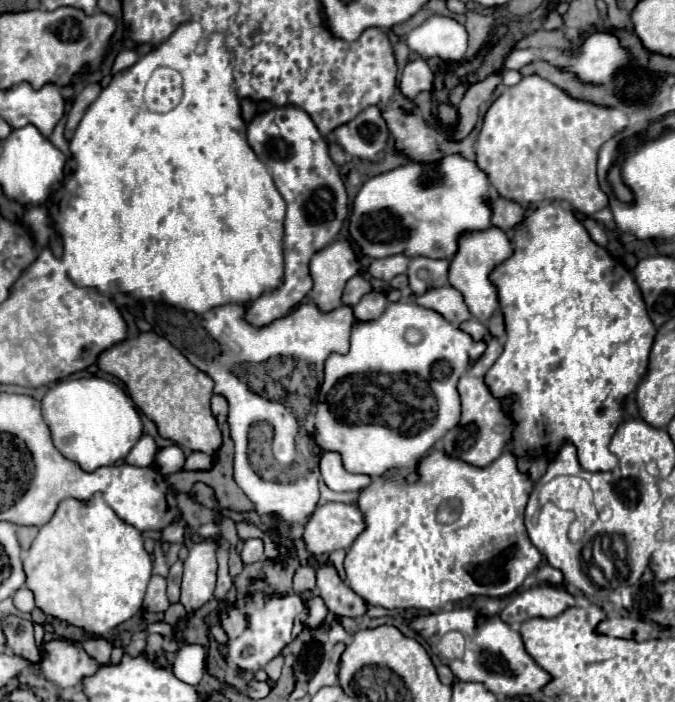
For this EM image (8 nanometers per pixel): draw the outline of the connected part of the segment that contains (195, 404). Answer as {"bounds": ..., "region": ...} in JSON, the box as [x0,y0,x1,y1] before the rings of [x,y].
{"bounds":[97,332,221,454],"region":[[[141,332],[101,352],[97,364],[103,372],[125,384],[133,404],[159,426],[163,438],[207,454],[213,454],[221,446],[221,432],[209,408],[213,380],[197,370],[169,340],[153,332]]]}

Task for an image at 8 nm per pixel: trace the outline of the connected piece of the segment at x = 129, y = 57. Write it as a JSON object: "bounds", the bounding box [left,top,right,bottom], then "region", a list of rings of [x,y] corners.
{"bounds":[113,48,139,72],"region":[[[125,48],[121,50],[117,56],[115,56],[115,62],[113,62],[113,72],[119,72],[119,70],[125,70],[129,66],[133,66],[135,62],[139,60],[139,54],[131,48]]]}

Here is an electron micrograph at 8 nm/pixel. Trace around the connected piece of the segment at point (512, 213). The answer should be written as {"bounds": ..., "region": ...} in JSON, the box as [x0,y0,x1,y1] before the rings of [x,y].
{"bounds":[489,196,525,230],"region":[[[501,196],[497,198],[491,198],[489,200],[489,208],[491,208],[491,224],[501,228],[501,230],[511,230],[517,222],[523,220],[525,216],[525,206],[519,206],[511,200],[505,200]]]}

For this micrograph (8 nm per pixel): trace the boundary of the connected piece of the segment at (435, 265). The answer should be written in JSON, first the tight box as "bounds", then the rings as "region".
{"bounds":[407,256,449,294],"region":[[[417,256],[411,258],[411,264],[407,268],[407,276],[409,276],[409,286],[415,294],[425,294],[433,288],[445,286],[447,284],[447,268],[449,268],[449,260],[441,258],[425,258],[425,256]]]}

